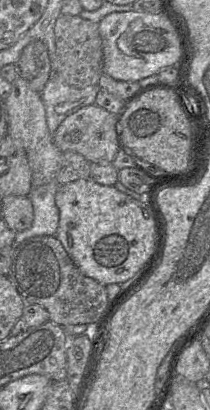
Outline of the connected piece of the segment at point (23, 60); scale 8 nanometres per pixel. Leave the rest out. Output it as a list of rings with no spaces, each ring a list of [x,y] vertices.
[[[34,40],[24,47],[18,59],[19,76],[39,93],[51,76],[51,61],[44,42]]]

